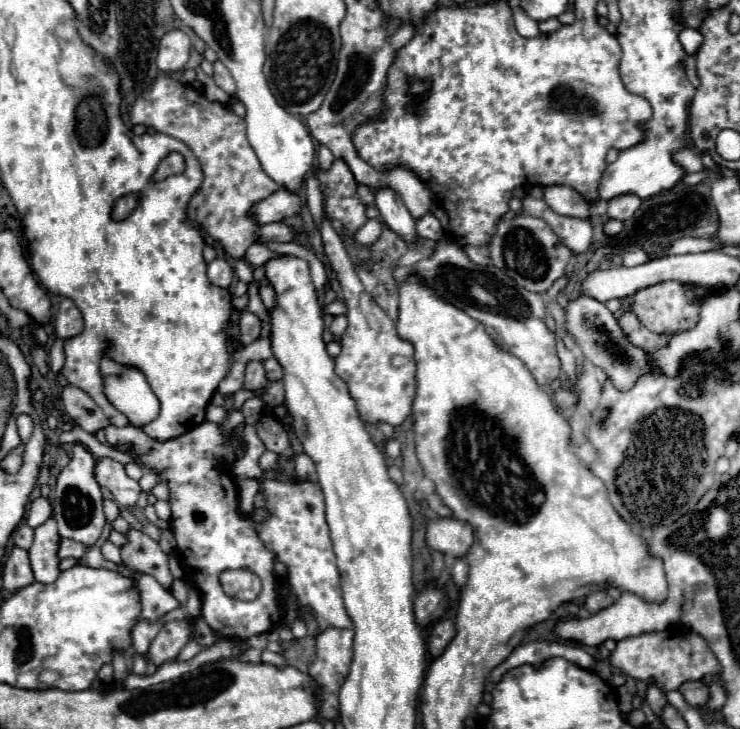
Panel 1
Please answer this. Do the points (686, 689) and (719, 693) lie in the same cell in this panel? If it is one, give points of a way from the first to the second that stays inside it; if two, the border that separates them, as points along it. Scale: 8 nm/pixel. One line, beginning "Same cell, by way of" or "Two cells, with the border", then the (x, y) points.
Two cells, with the border (704, 708), (704, 705), (707, 704), (707, 702), (709, 702), (709, 700), (711, 699), (709, 682)

